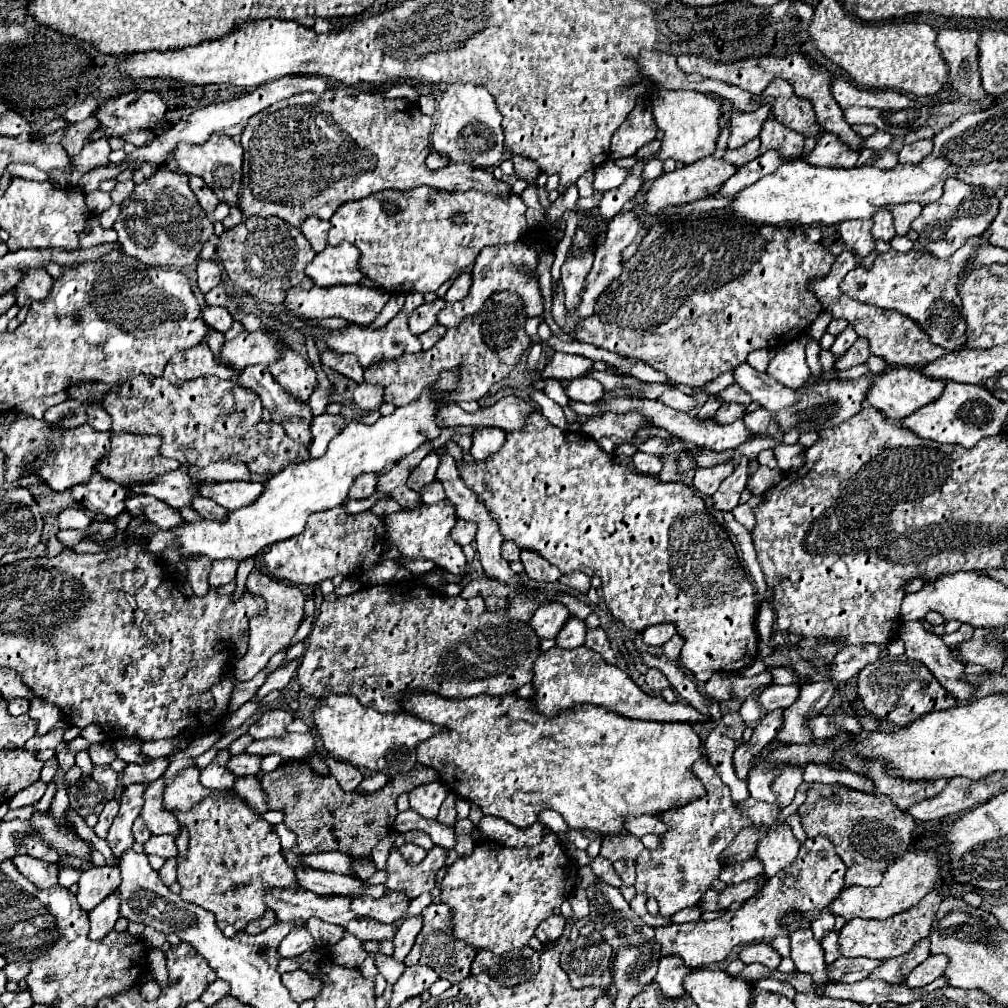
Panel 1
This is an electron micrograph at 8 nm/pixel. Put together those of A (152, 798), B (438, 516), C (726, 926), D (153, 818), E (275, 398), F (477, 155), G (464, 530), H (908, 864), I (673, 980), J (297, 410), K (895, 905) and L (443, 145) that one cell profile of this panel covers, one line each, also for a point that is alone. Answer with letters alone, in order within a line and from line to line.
A D
B
C
E J
F L
G
H K
I

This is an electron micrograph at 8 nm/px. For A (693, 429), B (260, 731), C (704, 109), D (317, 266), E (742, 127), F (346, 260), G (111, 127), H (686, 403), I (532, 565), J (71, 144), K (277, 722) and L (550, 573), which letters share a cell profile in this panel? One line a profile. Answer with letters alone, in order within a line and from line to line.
A
B K
C
D F
E
G
H
I L
J

